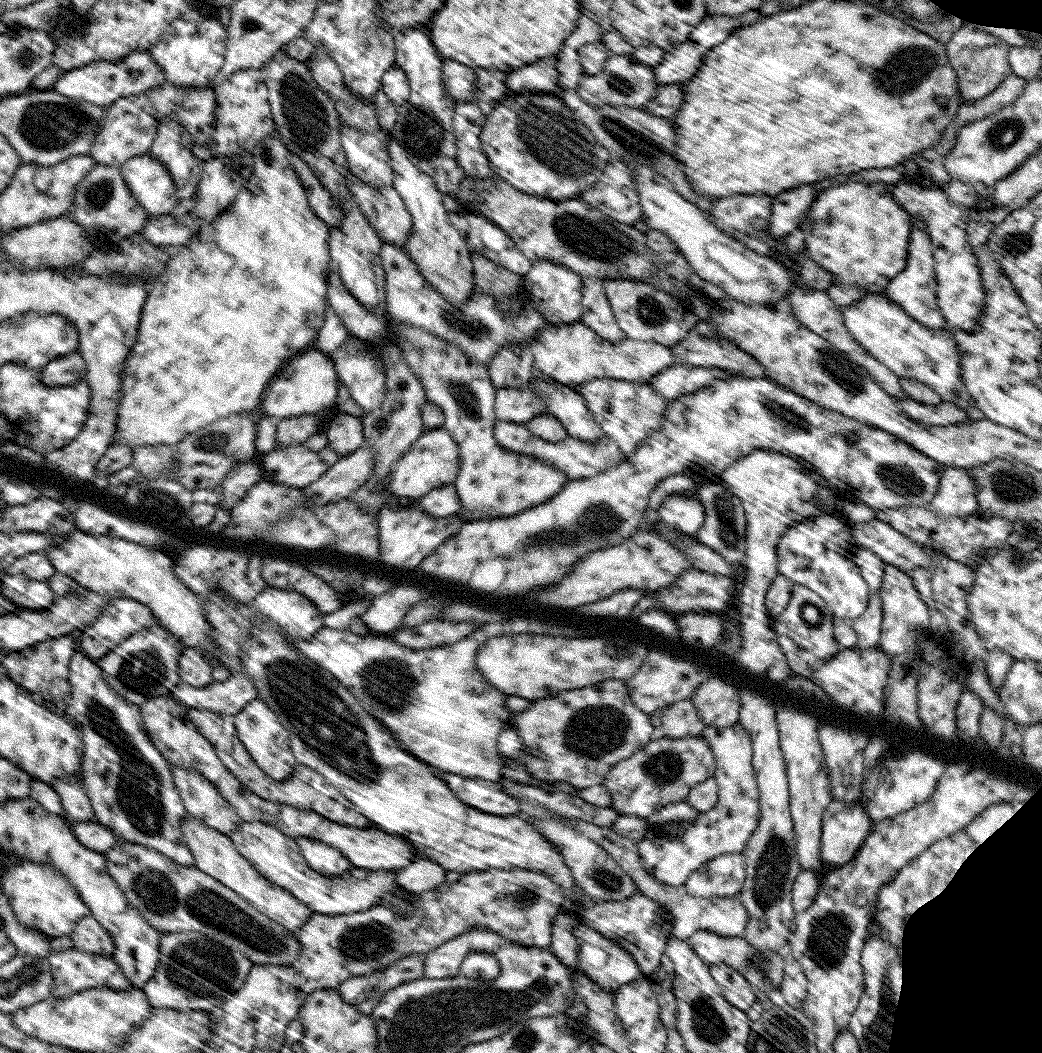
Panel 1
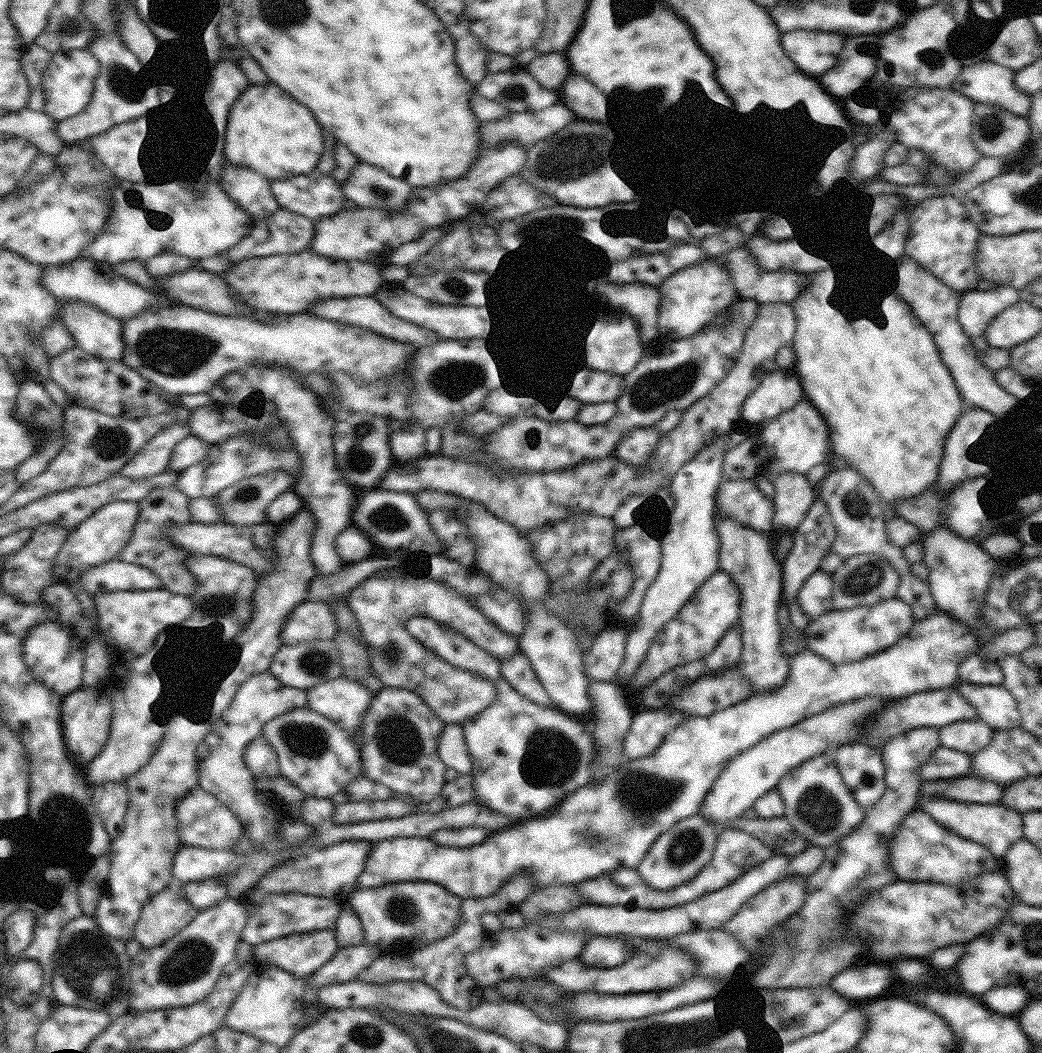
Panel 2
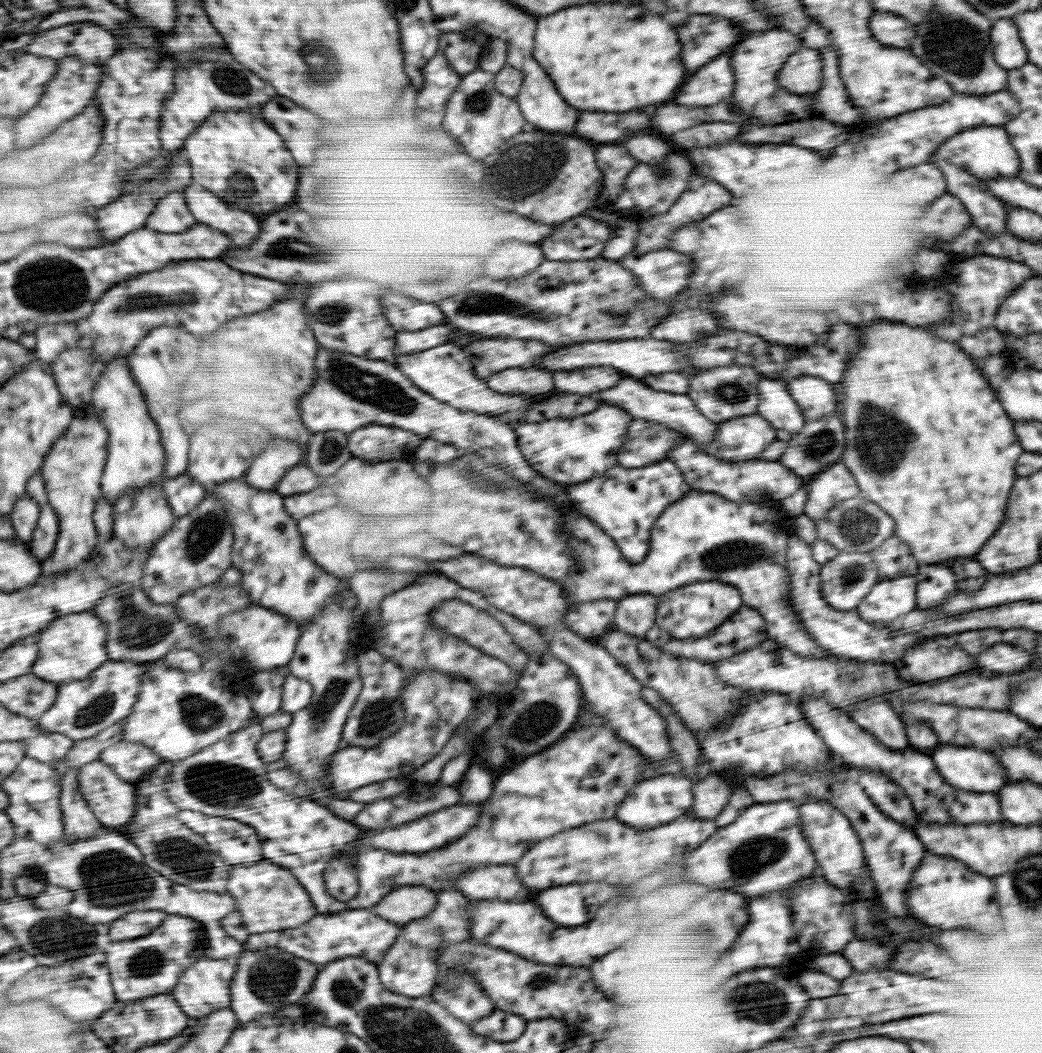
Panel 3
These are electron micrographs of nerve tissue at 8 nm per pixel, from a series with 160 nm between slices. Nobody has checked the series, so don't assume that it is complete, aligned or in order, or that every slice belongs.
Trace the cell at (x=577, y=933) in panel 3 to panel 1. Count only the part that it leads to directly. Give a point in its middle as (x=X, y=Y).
(x=274, y=855)

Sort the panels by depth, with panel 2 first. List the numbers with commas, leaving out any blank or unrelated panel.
2, 1, 3

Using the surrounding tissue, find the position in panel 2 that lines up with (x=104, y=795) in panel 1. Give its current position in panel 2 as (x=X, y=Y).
(x=867, y=940)

